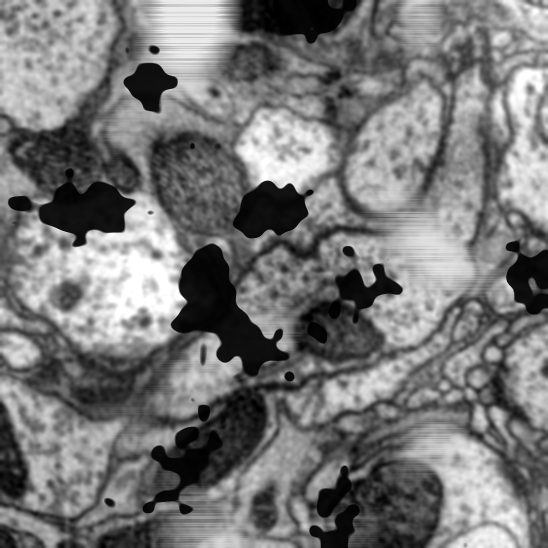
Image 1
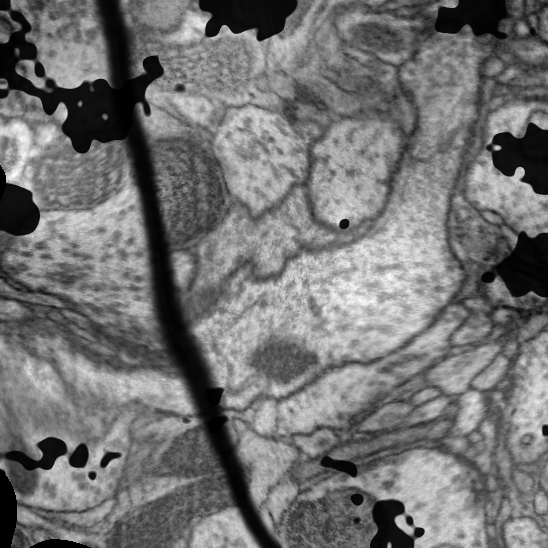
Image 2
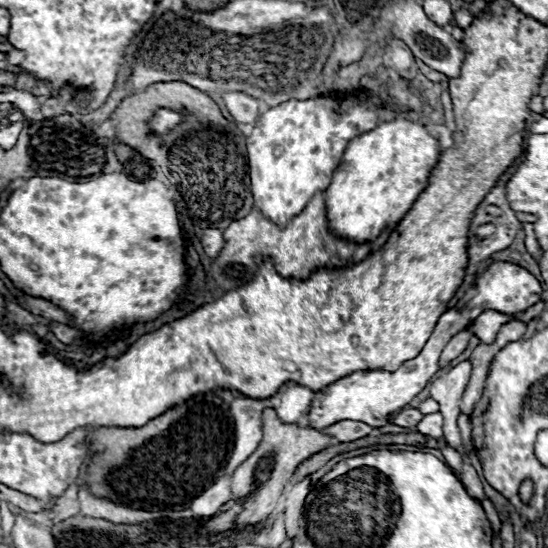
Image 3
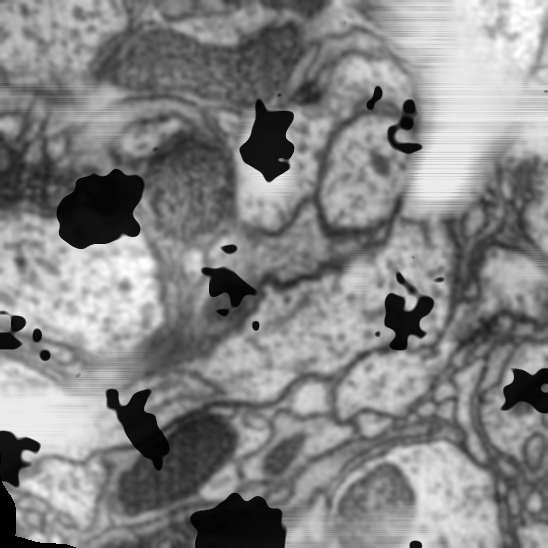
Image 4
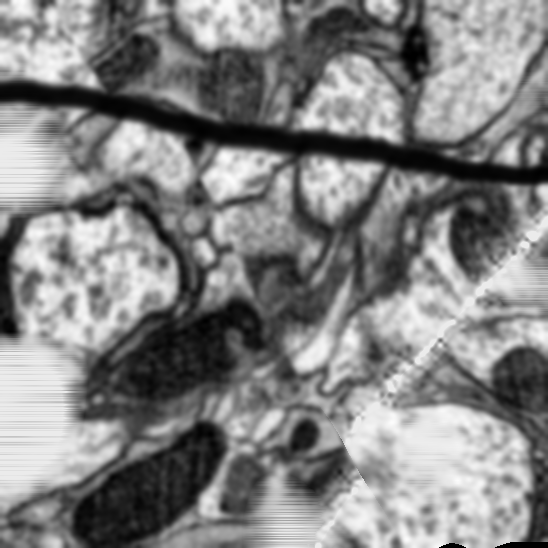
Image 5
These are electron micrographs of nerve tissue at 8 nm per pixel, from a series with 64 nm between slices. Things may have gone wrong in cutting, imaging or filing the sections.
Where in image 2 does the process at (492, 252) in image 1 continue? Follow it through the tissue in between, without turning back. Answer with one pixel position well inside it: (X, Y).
(470, 248)

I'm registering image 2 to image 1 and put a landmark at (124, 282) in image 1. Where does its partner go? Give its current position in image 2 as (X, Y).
(139, 275)

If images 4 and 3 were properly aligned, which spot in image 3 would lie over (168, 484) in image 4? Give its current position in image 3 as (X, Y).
(155, 493)

